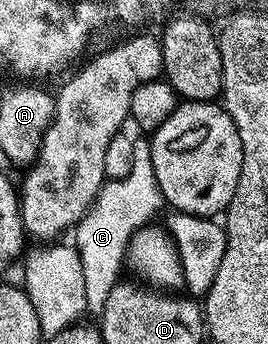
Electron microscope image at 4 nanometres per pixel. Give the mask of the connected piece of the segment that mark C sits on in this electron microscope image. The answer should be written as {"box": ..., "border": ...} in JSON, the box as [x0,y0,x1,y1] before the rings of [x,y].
{"box":[75,139,165,315],"border":[[[138,139],[135,143],[135,160],[127,179],[106,180],[93,200],[93,206],[81,217],[75,226],[75,246],[83,263],[84,294],[86,310],[99,315],[111,295],[111,287],[122,280],[121,267],[126,260],[129,240],[137,229],[148,226],[153,216],[165,205],[165,196],[159,191],[155,179],[155,167],[151,164],[149,141]]]}

